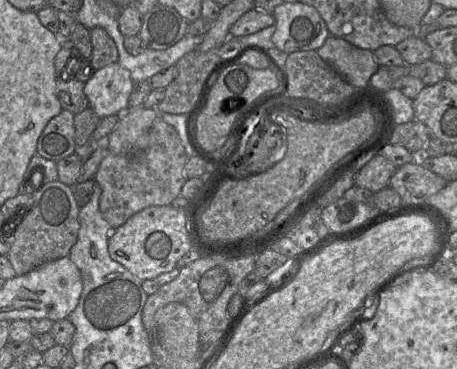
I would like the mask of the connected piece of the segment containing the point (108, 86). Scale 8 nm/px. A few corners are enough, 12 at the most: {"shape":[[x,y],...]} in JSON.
{"shape":[[116,62],[96,70],[84,94],[99,118],[127,108],[133,80]]}

